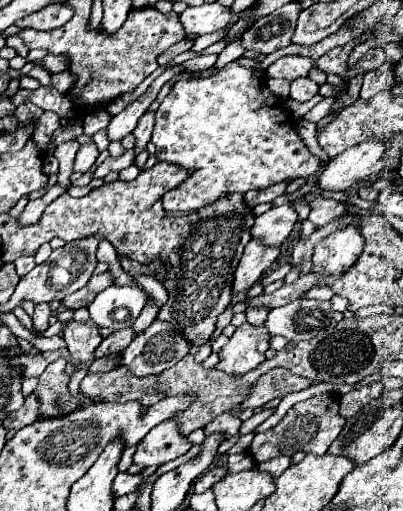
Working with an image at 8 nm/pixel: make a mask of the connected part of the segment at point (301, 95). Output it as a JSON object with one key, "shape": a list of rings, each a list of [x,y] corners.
{"shape":[[[298,77],[292,81],[290,97],[296,101],[308,101],[318,93],[318,89],[320,89],[320,85],[314,83],[310,77]]]}

